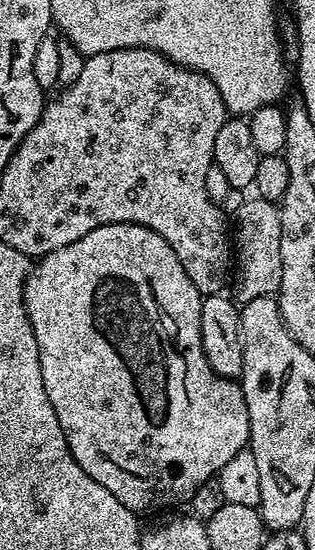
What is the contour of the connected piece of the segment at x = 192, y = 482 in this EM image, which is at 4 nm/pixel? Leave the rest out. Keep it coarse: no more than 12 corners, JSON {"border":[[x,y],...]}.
{"border":[[143,225],[24,303],[82,470],[139,515],[250,443],[198,292]]}

